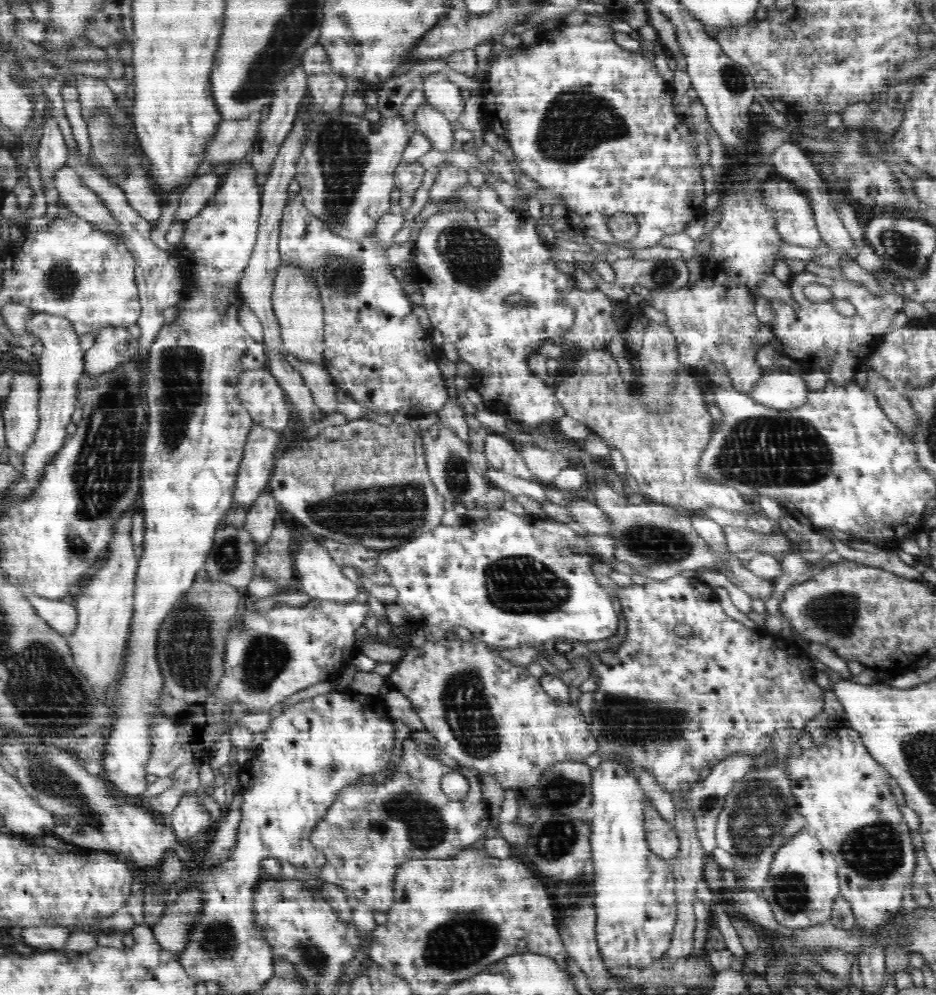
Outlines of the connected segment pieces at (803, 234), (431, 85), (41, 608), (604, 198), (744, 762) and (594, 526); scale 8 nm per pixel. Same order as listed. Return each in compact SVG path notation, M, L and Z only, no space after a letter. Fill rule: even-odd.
M777 177L775 183L768 183L766 204L778 209L776 228L784 240L811 249L822 244L810 201L790 181Z
M433 73L424 78L423 91L428 104L442 112L448 121L456 121L464 113L465 101L461 90L445 73Z
M26 590L27 600L34 607L36 614L48 626L51 626L61 635L70 635L77 627L77 610L73 602L60 602L60 600L48 600L29 593Z
M583 23L580 25L561 24L552 29L552 38L546 42L536 43L530 48L507 48L496 42L492 52L492 66L488 72L488 80L481 83L480 95L482 96L483 117L487 120L487 128L494 134L502 136L509 142L514 156L514 163L518 170L523 171L526 178L536 182L542 190L558 193L562 199L562 205L566 209L568 222L576 232L584 236L592 236L599 241L617 244L623 247L635 249L648 248L658 244L660 239L667 234L676 234L686 230L686 226L704 214L704 180L702 180L702 164L696 154L696 136L688 126L680 124L680 118L674 114L673 90L670 84L664 82L664 78L658 74L654 62L648 58L642 58L641 52L628 52L628 48L622 48L614 40L614 30L608 25L592 25ZM616 212L630 212L638 218L640 232L636 234L634 242L621 243L608 229L608 219Z
M734 753L733 755L727 756L722 762L715 764L709 772L709 775L705 779L698 780L695 786L690 789L690 794L687 796L687 804L676 807L678 809L688 808L694 815L694 823L696 823L696 837L698 841L702 843L704 851L709 855L712 850L717 847L717 840L715 837L715 828L717 818L720 812L723 811L725 806L725 797L728 792L732 790L732 786L748 772L752 770L754 766L754 755Z
M577 499L572 500L565 507L574 518L573 524L580 528L580 530L584 530L586 534L611 534L611 521L597 504L592 504L592 502L585 499Z

